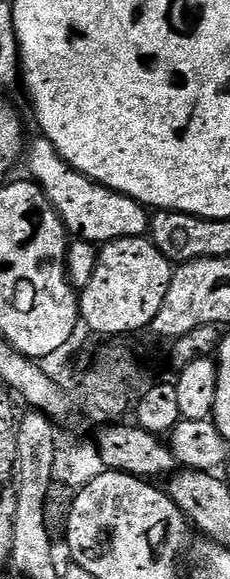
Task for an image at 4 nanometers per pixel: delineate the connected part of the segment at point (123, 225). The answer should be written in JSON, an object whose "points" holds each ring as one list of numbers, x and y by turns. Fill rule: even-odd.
{"points":[[36,137,32,143,30,140,25,151,25,167,26,163,31,170,30,178,38,183,68,232,75,239,102,245,118,239,137,239,148,234,148,208,127,195,110,191,107,187,94,183,87,175,72,169,49,140,42,137]]}

